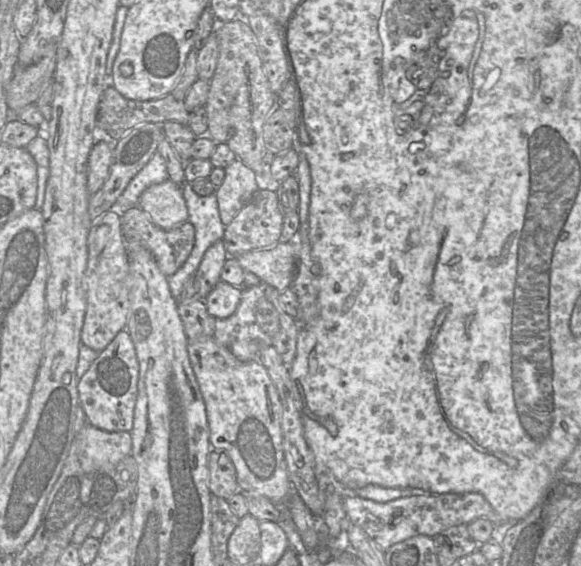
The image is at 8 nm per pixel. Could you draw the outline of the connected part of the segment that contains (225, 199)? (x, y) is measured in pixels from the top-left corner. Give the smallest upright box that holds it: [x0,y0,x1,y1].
[215,159,260,225]

